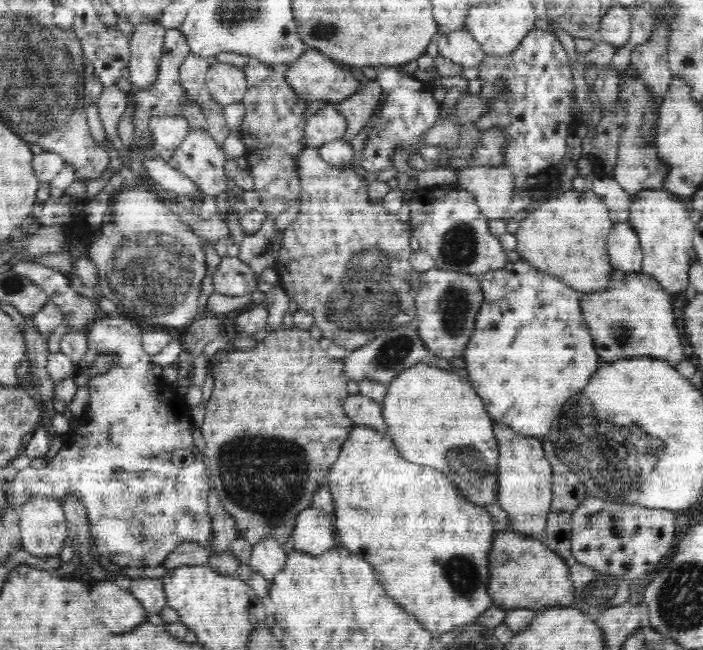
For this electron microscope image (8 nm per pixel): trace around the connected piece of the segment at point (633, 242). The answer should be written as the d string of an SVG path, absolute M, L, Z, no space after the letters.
M629 222L616 223L608 238L609 262L615 270L640 272L643 253L638 235Z

